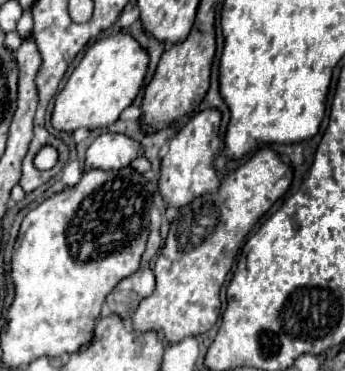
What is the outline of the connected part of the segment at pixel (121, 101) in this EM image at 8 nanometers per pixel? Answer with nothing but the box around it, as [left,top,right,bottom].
[53,31,149,131]

